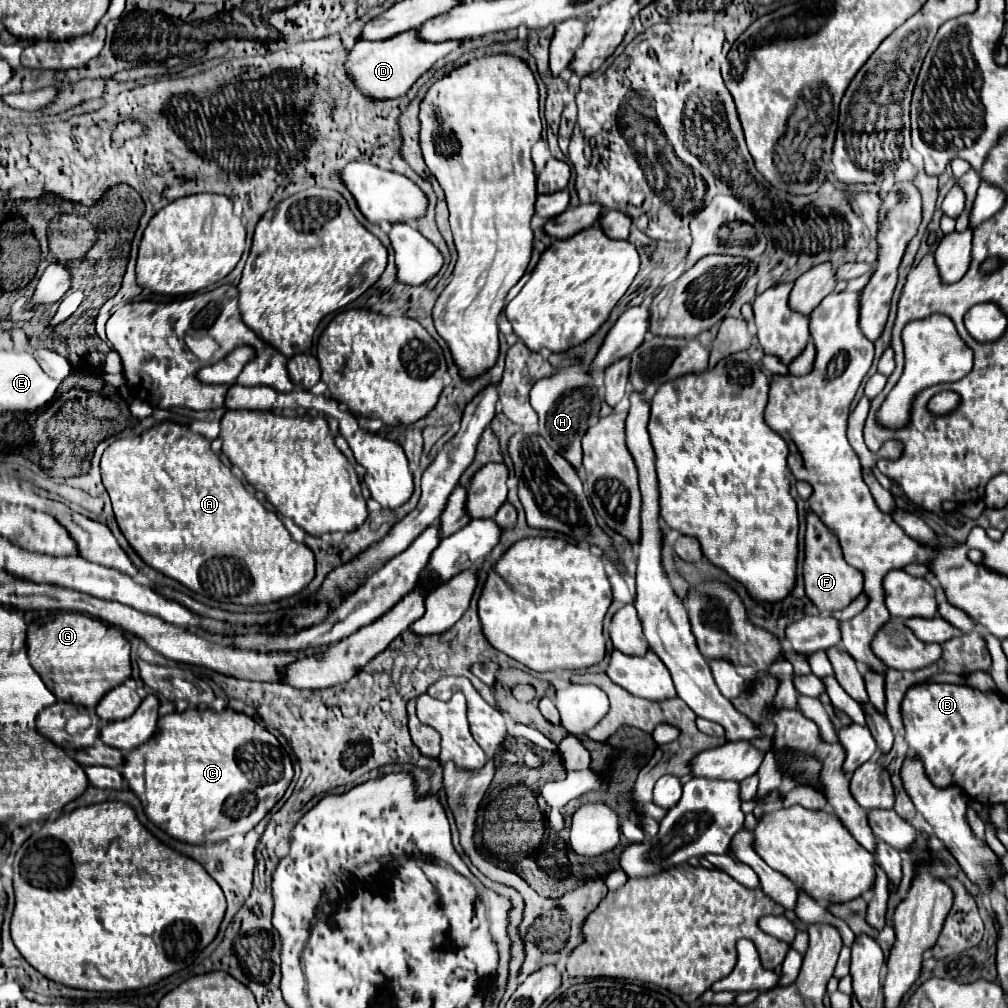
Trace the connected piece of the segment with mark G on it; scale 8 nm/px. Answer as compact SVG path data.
M60 611L36 619L28 627L28 651L32 667L40 671L46 687L50 687L58 699L86 709L94 709L110 689L132 677L130 643L124 631L84 613Z

